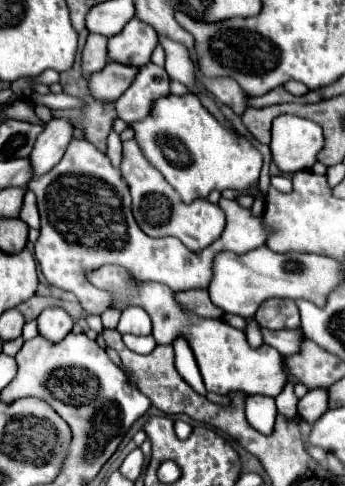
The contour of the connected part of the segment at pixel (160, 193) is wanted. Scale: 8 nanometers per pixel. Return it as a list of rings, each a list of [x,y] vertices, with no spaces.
[[[137,140],[123,142],[123,162],[121,162],[121,174],[127,180],[133,196],[133,216],[139,224],[139,228],[153,238],[163,236],[175,236],[179,238],[191,252],[199,252],[213,244],[223,228],[225,228],[225,214],[219,206],[211,204],[209,200],[197,200],[191,204],[181,202],[177,192],[169,186],[169,182],[163,178],[163,174],[157,172],[157,168],[151,166],[151,162],[141,154],[141,148]]]

